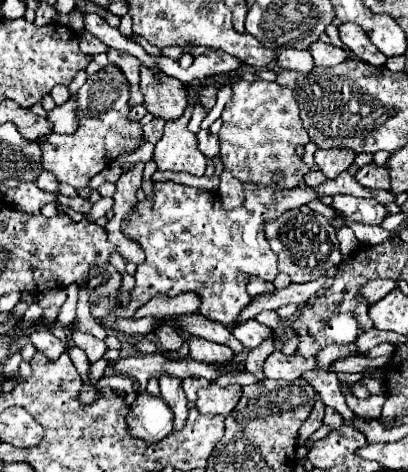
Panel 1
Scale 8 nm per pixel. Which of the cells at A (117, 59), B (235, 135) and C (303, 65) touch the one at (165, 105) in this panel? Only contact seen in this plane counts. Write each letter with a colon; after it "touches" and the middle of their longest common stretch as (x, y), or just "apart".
A: touches (138, 85)
B: apart
C: apart

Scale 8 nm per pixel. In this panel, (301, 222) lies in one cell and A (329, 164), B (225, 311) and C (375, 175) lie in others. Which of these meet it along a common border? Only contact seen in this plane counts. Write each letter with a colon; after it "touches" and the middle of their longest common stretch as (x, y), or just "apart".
A: apart
B: touches (269, 244)
C: apart

